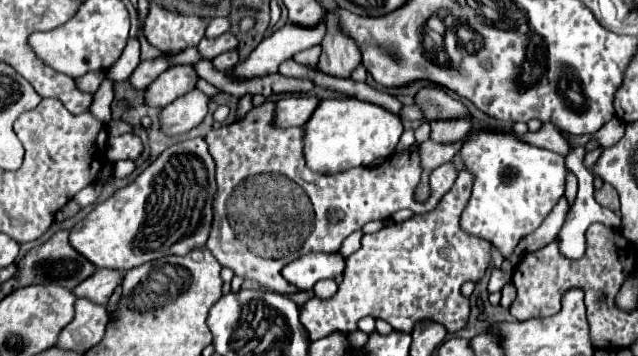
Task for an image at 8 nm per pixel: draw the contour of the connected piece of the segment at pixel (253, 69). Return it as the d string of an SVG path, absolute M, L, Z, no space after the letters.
M287 23L271 37L263 39L259 47L249 55L247 61L233 67L233 75L237 77L257 77L271 75L279 69L279 65L287 59L293 59L295 53L319 45L325 35L325 25L319 23L315 29L303 29Z

